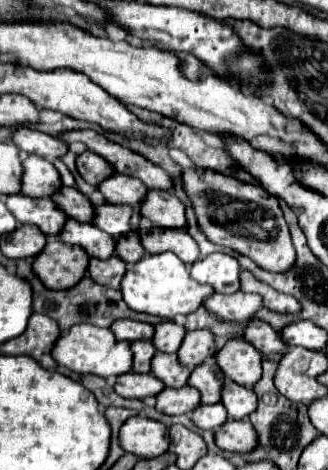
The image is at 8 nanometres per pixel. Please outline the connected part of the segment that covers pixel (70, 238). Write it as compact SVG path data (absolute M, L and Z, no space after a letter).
M73 218L67 220L59 238L65 244L81 246L89 256L99 258L99 260L111 258L115 254L115 244L117 244L117 240L113 236L109 236L107 232L95 228L89 222L77 222Z

